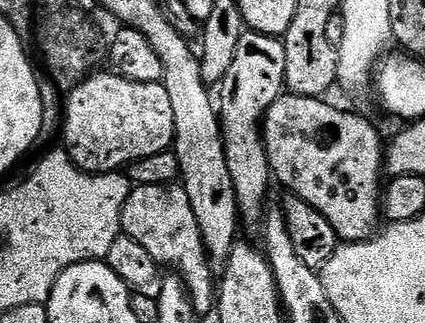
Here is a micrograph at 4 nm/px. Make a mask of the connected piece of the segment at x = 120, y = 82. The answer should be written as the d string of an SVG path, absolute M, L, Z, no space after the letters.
M98 70L68 93L63 104L63 148L69 153L73 165L82 172L115 172L135 160L151 158L152 155L172 149L174 134L175 110L171 110L171 98L167 95L164 83L140 84L112 70Z

